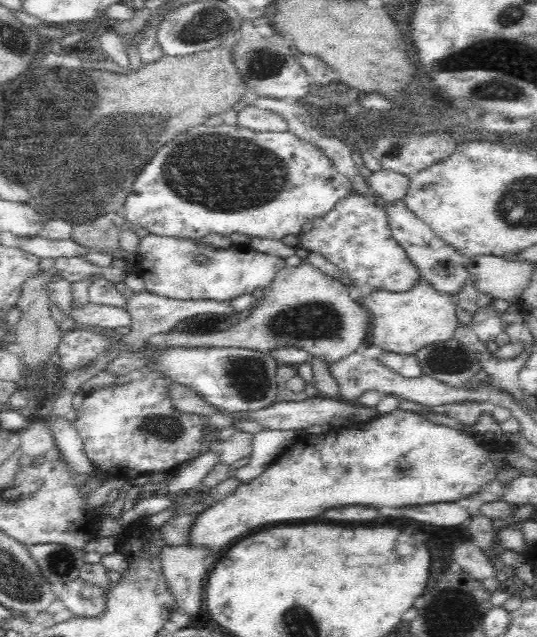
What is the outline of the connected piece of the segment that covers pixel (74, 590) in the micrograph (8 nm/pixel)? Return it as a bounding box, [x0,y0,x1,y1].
[51,579,106,618]

